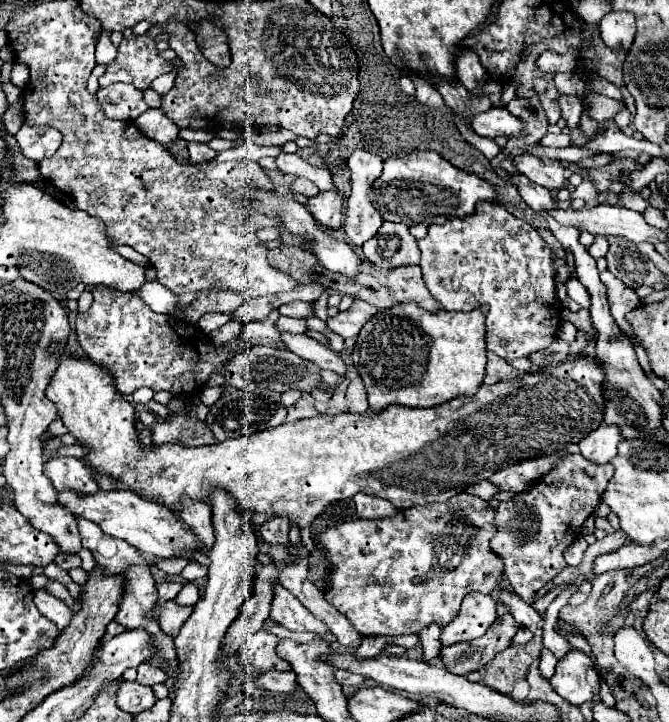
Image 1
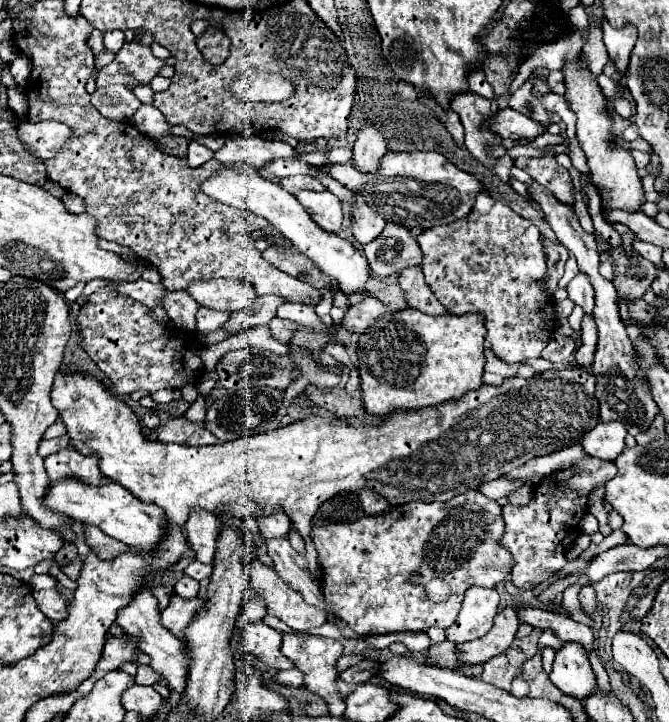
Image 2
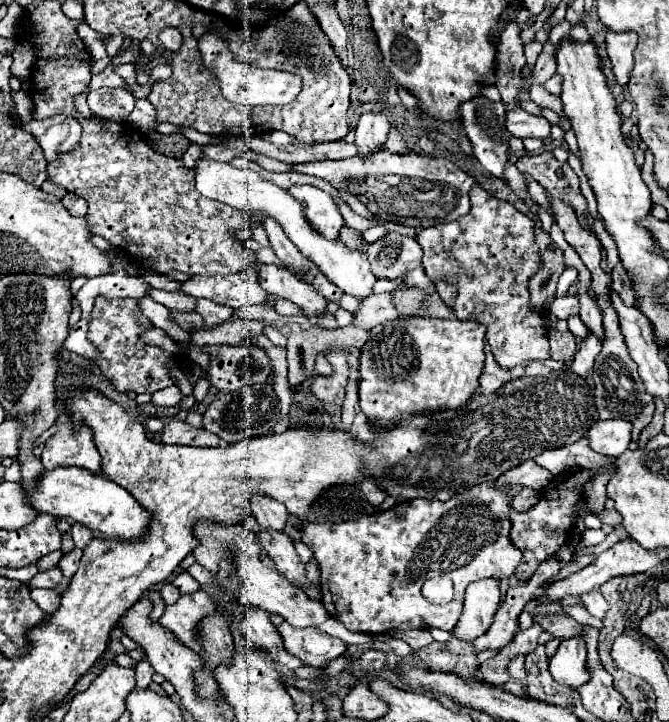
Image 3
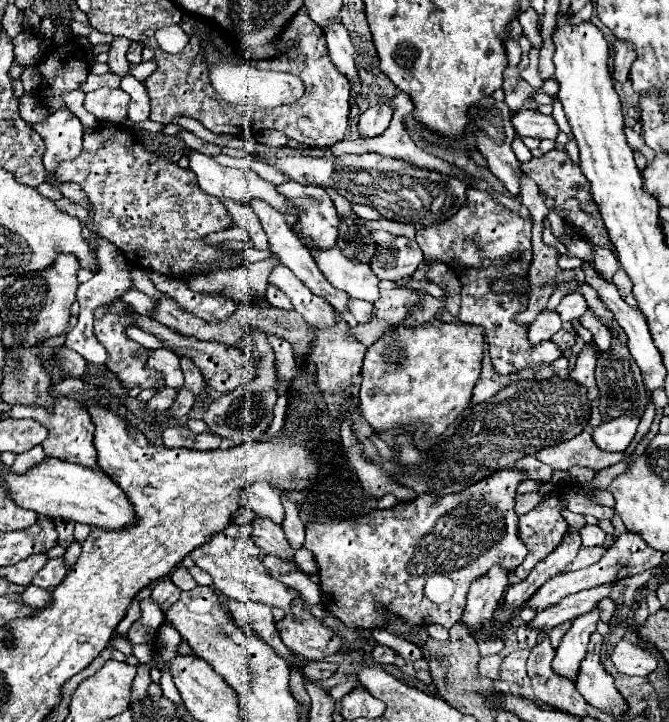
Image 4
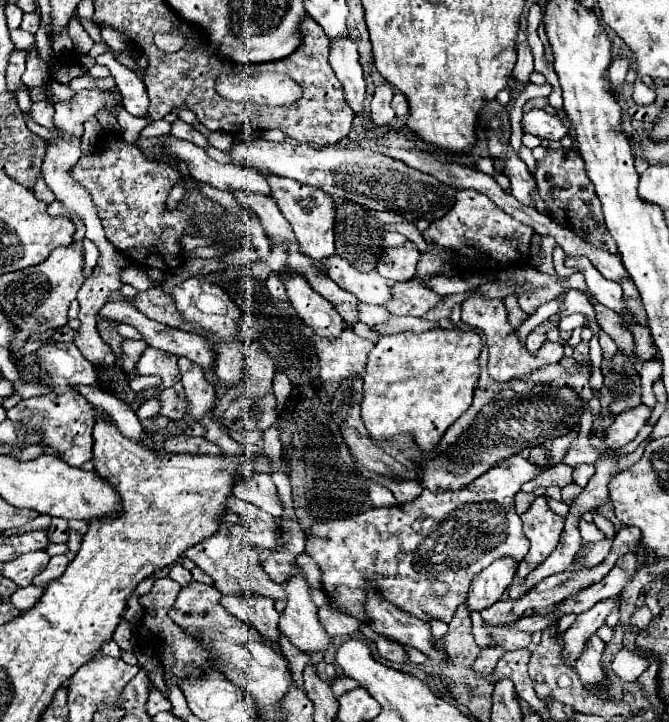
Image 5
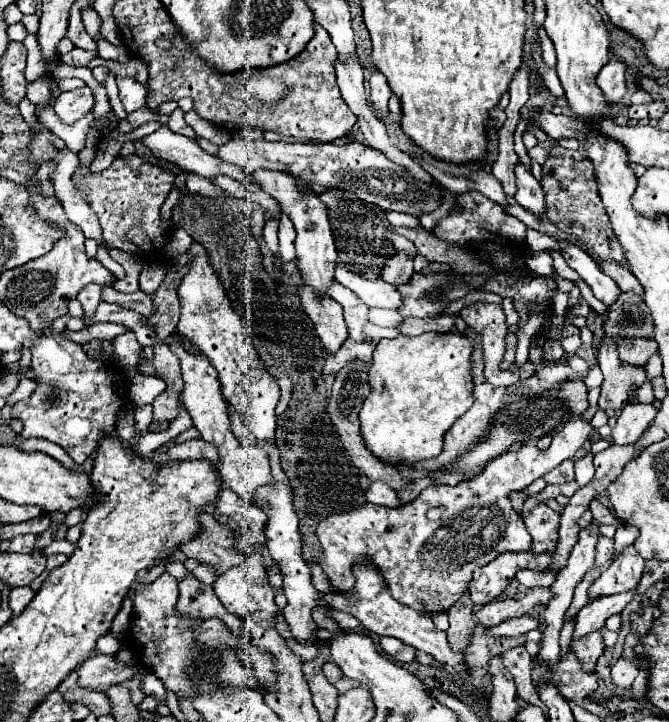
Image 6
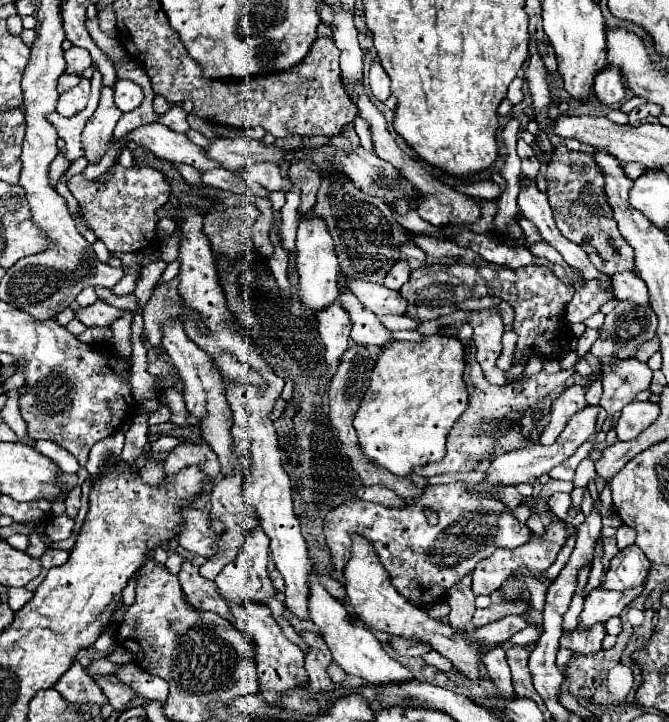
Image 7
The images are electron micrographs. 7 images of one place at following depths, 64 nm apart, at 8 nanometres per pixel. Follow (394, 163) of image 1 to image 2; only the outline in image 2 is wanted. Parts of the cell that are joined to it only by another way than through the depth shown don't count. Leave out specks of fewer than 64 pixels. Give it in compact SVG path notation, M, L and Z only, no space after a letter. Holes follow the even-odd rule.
M386 152L374 174L356 170L352 162L318 166L318 172L338 180L354 194L360 194L386 222L402 224L408 230L416 226L426 230L468 216L476 194L484 190L472 174L456 168L438 152Z

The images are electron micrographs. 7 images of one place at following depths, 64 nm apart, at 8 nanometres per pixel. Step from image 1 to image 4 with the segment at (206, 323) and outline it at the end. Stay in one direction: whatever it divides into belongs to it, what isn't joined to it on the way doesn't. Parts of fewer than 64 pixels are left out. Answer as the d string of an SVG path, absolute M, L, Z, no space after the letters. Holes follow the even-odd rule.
M153 271L149 276L158 291L172 296L180 304L180 308L184 308L192 316L198 316L206 322L224 322L238 310L234 300L230 300L228 296L196 292L196 290L190 290L188 286L175 286L174 280L169 281L167 276Z

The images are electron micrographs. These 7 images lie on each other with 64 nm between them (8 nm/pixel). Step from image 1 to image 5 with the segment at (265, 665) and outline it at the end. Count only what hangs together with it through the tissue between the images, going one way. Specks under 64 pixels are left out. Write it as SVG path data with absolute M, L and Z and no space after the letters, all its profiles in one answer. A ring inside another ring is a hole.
M222 594L220 604L224 604L224 608L244 624L256 628L264 638L278 640L280 614L276 612L274 602L268 596L248 598L240 594Z

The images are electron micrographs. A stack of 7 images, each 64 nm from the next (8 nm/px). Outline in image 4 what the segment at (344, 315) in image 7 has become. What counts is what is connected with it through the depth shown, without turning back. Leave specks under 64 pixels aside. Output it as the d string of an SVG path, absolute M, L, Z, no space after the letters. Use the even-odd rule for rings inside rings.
M280 264L270 274L268 282L278 286L292 300L294 310L300 312L310 326L314 326L318 330L328 330L328 328L336 326L338 316L336 316L334 308L324 298L312 294L312 290L308 286L304 286L302 280L296 280L296 276L292 276L290 268Z

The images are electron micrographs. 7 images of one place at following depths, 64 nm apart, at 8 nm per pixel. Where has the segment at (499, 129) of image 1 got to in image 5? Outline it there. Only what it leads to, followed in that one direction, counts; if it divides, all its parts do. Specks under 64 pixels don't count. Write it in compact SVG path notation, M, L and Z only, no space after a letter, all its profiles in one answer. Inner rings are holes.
M530 110L524 114L522 128L528 134L534 134L538 138L548 138L548 140L562 140L568 136L568 126L562 118L556 114L548 114L544 110Z

